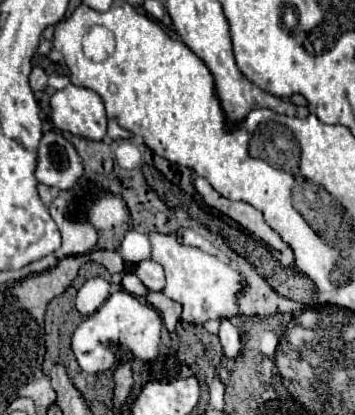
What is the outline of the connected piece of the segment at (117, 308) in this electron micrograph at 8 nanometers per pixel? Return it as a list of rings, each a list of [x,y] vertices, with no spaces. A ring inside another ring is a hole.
[[[119,290],[111,294],[105,300],[105,304],[75,330],[71,346],[83,370],[113,368],[119,362],[119,356],[115,350],[111,350],[111,346],[119,346],[119,350],[131,354],[131,358],[149,364],[159,360],[161,330],[163,330],[163,322],[153,306],[145,304],[143,300],[139,300],[137,296],[125,290]]]

